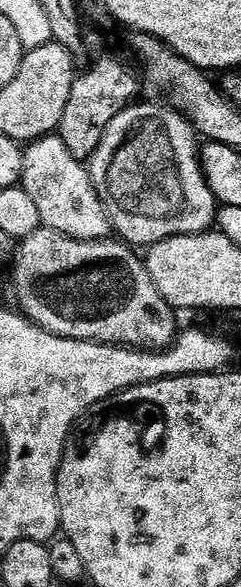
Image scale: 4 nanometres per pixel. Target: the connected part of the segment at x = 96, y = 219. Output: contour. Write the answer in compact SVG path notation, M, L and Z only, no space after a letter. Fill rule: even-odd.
M59 135L28 142L23 154L19 185L31 195L44 228L80 241L103 241L110 236L111 226L93 189L88 168L74 159Z

